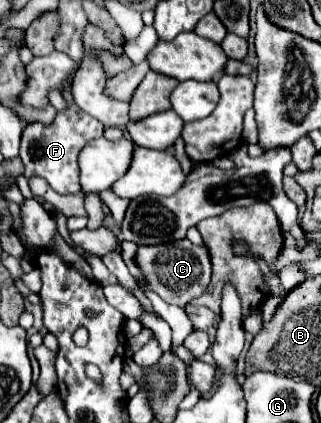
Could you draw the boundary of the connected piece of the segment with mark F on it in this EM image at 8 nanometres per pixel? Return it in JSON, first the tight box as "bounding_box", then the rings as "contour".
{"bounding_box":[21,71,105,193],"contour":[[[75,71],[67,77],[67,83],[61,89],[63,99],[67,101],[67,109],[59,111],[57,117],[55,117],[55,121],[51,125],[41,125],[41,123],[29,123],[29,125],[25,125],[23,135],[21,135],[21,161],[25,165],[25,177],[29,179],[33,175],[39,175],[39,177],[47,179],[49,185],[57,193],[77,193],[77,191],[81,191],[77,157],[79,157],[83,145],[87,145],[89,141],[101,137],[103,129],[105,129],[103,123],[95,121],[95,117],[83,113],[73,103],[73,95],[71,95],[73,75],[75,75]]]}

